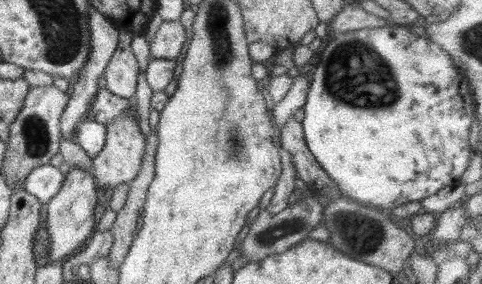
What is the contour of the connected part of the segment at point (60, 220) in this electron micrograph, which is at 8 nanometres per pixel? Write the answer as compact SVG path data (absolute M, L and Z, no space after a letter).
M73 166L72 170L65 175L65 182L59 192L46 203L49 263L62 262L67 259L95 232L93 226L97 192L92 174Z

